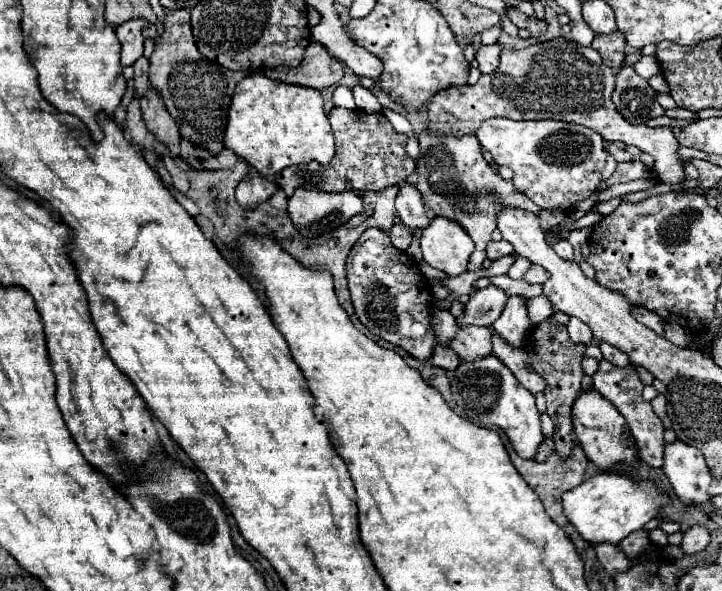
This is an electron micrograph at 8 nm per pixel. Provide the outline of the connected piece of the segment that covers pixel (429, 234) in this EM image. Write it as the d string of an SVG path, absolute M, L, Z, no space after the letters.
M434 217L420 239L422 257L428 265L456 277L466 271L468 257L474 251L472 237L456 221Z

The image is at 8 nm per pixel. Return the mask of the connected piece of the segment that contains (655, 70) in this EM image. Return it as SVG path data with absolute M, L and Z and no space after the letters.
M646 55L640 57L640 61L634 65L634 69L636 69L636 73L638 73L640 77L644 77L644 79L650 79L650 77L654 77L654 75L660 73L658 59L656 59L656 57L646 57Z

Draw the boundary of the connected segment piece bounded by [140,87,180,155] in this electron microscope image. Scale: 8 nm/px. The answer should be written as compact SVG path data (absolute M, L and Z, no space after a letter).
M150 87L148 93L140 99L140 107L146 127L156 135L156 139L162 141L174 155L180 155L180 129L168 115L164 99L160 99L160 93L154 87Z

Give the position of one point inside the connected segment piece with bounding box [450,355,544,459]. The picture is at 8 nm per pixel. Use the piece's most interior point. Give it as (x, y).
(487, 386)

